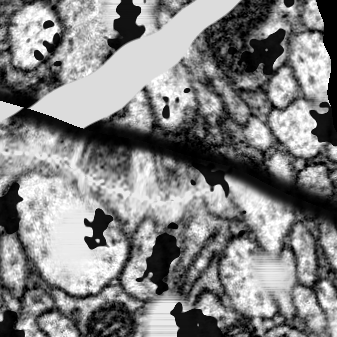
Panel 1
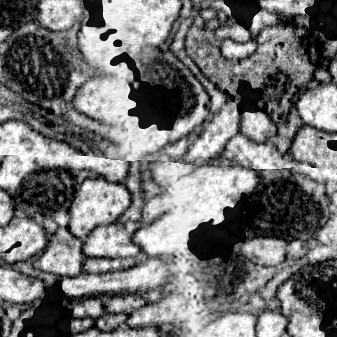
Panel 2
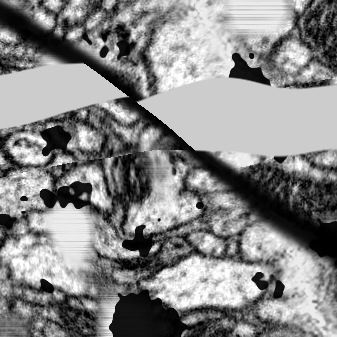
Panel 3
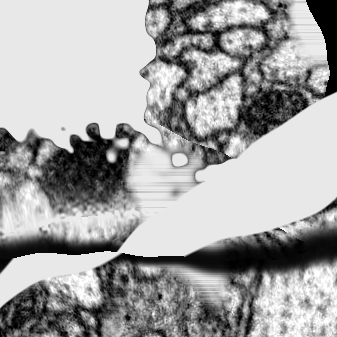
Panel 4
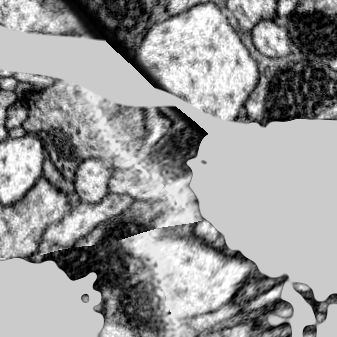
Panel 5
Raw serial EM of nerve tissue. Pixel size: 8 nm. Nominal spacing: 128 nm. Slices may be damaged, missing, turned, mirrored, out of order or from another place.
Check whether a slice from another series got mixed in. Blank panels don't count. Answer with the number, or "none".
none

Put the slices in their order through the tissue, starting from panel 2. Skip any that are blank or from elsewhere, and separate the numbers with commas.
2, 5, 4, 1, 3

